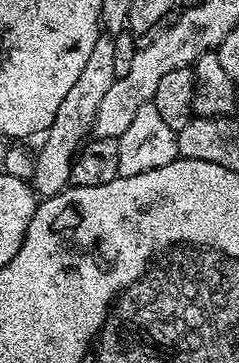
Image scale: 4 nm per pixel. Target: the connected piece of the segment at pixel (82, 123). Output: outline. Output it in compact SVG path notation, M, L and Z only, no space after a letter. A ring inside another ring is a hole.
M106 34L99 35L96 46L92 46L92 51L84 62L84 70L80 70L80 78L76 78L72 90L68 90L64 102L60 102L60 110L56 110L56 118L52 118L52 126L46 129L41 137L42 145L34 156L32 177L32 187L39 197L55 196L58 192L67 191L74 157L77 156L78 149L82 147L87 137L91 135L96 110L100 110L100 101L104 99L104 94L108 94L108 86L112 86L112 82L116 79L118 75L113 39Z

